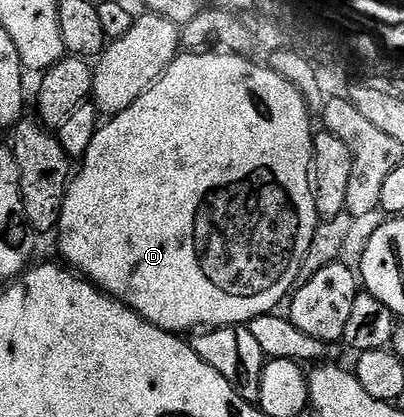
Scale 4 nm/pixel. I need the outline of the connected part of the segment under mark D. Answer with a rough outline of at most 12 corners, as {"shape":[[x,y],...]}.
{"shape":[[179,52],[98,128],[61,260],[246,325],[320,220],[293,83]]}

